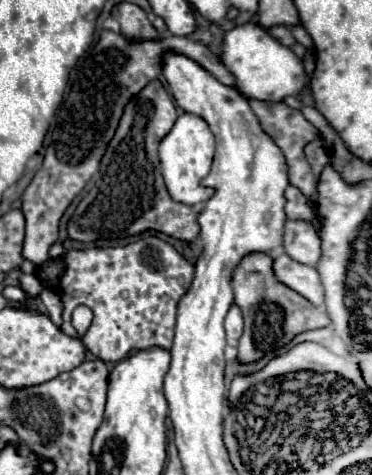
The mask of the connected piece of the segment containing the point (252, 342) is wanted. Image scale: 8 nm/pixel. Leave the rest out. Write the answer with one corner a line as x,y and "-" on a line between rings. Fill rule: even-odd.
269,252
247,254
233,270
231,284
235,290
235,304
241,308
245,318
245,332
237,348
237,358
241,362
259,360
267,352
289,344
297,334
305,330
315,330
331,324
331,318
327,318
325,308
313,306
307,298
301,298
301,294
289,290
289,286
277,280
273,272
273,256

